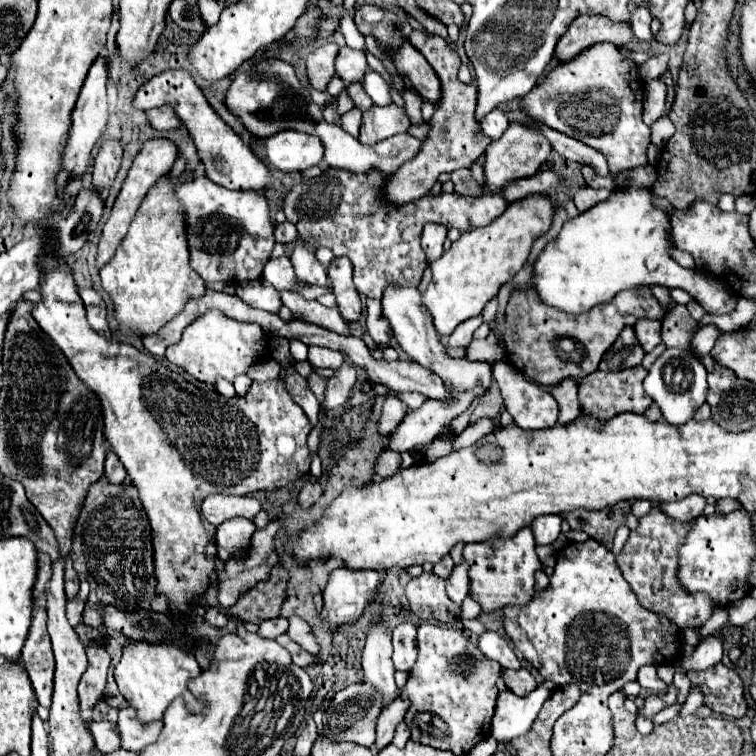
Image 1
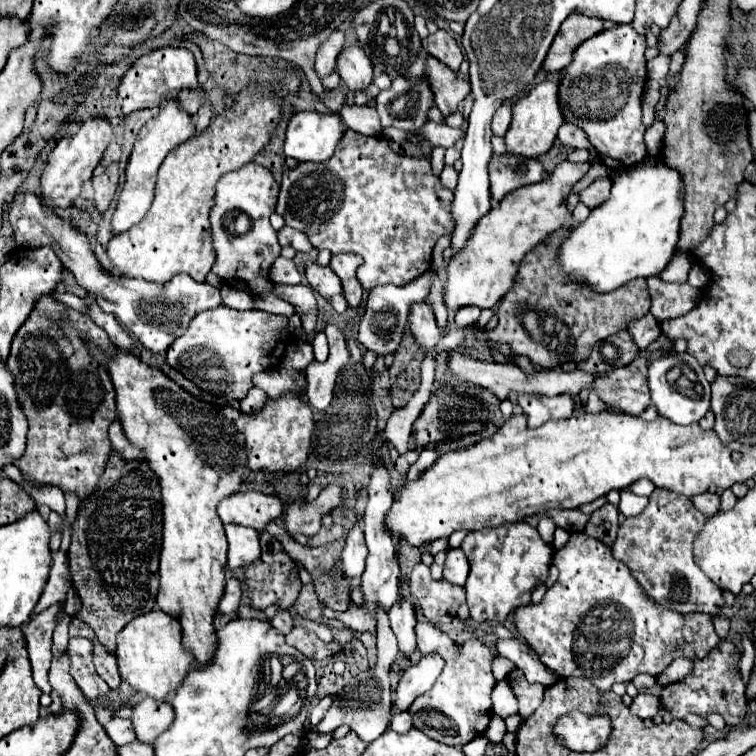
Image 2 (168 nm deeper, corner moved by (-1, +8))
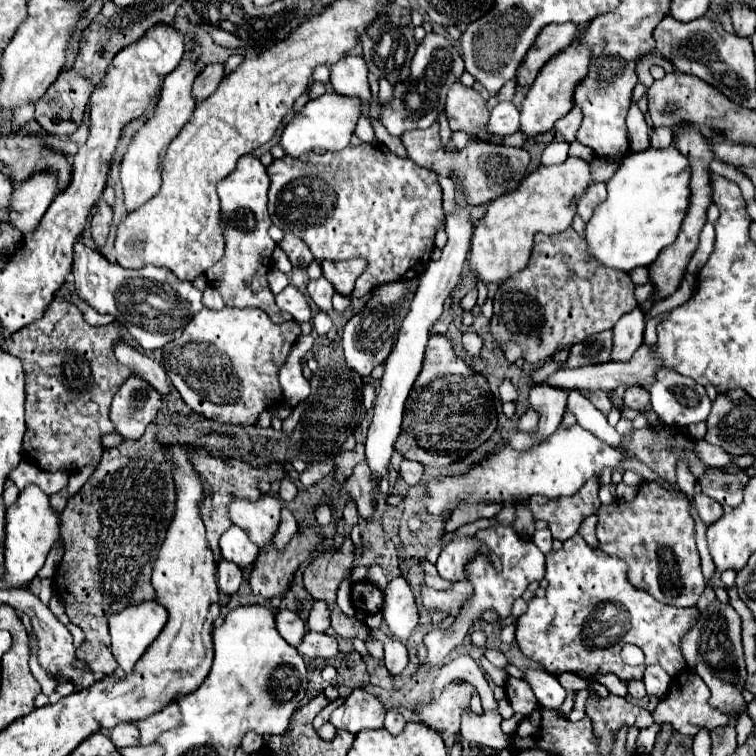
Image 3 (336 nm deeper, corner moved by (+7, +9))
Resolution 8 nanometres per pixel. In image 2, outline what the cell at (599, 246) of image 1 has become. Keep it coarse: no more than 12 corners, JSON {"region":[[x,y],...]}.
{"region":[[645,158],[569,230],[561,274],[595,292],[661,274],[683,216]]}

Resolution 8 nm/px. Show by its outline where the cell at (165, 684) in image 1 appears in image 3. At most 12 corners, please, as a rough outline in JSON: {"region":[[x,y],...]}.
{"region":[[143,601],[109,615],[111,649],[131,673],[167,623],[167,609]]}

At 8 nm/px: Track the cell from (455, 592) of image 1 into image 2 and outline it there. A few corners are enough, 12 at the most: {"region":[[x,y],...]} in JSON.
{"region":[[463,550],[447,552],[443,578],[465,586],[467,558]]}

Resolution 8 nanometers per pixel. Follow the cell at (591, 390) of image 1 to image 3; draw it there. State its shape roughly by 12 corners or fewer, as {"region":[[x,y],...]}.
{"region":[[637,385],[625,391],[631,409],[649,407],[649,391]]}

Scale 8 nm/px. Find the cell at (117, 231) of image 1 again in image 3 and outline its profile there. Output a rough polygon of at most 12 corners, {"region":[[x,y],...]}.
{"region":[[191,45],[133,137],[121,183],[127,211],[161,187],[161,161],[197,101]]}

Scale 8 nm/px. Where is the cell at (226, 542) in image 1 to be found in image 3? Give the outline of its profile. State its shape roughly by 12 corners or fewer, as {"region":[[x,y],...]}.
{"region":[[237,525],[221,535],[223,559],[241,569],[255,563],[259,549]]}

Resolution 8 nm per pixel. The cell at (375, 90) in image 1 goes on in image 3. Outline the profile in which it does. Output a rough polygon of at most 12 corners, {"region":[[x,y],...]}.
{"region":[[379,81],[377,99],[387,105],[393,99],[393,85]]}

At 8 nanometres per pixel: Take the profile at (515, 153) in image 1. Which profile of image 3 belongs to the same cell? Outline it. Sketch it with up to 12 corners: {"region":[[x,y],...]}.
{"region":[[579,41],[543,65],[521,107],[527,137],[573,107],[591,49]]}

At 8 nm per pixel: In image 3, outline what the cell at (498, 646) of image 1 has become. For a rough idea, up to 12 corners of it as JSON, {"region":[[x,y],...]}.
{"region":[[525,669],[541,707],[561,709],[567,691],[557,677]]}

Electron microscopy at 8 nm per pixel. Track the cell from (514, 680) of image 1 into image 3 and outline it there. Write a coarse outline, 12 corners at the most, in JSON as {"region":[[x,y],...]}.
{"region":[[509,677],[505,693],[515,713],[527,717],[537,709],[527,681]]}

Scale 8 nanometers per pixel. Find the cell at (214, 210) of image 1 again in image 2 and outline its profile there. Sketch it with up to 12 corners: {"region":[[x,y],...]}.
{"region":[[255,162],[219,178],[209,214],[223,280],[257,310],[291,316],[271,294],[281,252],[269,224],[279,186]]}

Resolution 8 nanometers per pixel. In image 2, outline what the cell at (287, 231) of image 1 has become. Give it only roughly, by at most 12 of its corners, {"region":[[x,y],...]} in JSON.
{"region":[[283,226],[277,232],[281,246],[311,250],[311,242],[295,228]]}

